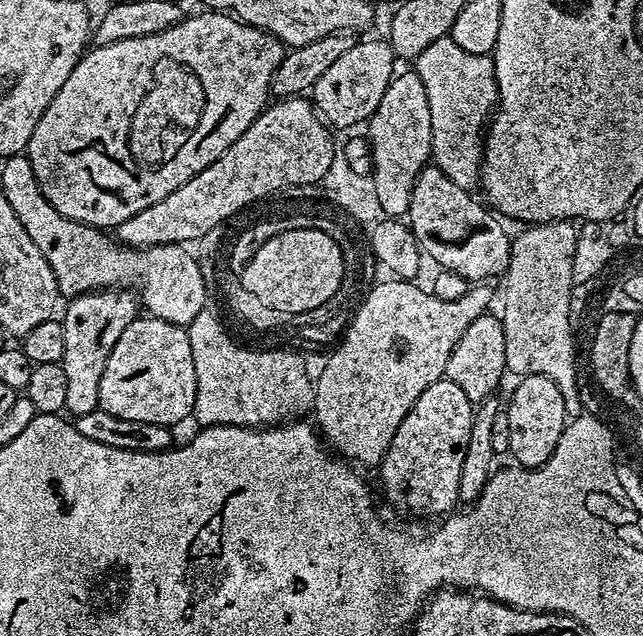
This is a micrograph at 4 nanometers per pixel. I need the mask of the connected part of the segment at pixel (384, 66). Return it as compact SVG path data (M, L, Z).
M387 39L353 43L352 48L346 50L346 54L342 54L342 58L338 58L338 62L334 62L334 66L330 66L330 70L326 70L326 74L318 78L310 90L319 119L332 130L352 128L355 124L367 122L374 110L378 110L378 102L382 102L382 94L394 75L392 63L392 46Z

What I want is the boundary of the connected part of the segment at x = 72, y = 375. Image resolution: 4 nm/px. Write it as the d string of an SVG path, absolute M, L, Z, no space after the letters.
M105 290L88 293L71 299L68 309L62 315L66 330L66 354L62 361L66 370L66 402L64 412L77 418L90 414L100 402L102 370L106 370L106 358L114 350L114 342L122 338L122 330L137 319L138 304L129 293L123 290Z

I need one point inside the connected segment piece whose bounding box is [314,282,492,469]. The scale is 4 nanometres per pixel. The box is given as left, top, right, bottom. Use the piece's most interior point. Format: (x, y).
(398, 341)

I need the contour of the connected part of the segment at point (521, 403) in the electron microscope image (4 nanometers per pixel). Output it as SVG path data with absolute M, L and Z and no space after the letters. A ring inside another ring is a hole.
M526 376L519 381L520 384L512 392L508 404L506 400L506 415L510 422L510 446L508 451L511 459L516 459L521 469L535 470L542 468L548 459L554 454L558 446L558 438L562 438L566 427L566 417L564 414L564 403L560 391L553 383L537 376Z

